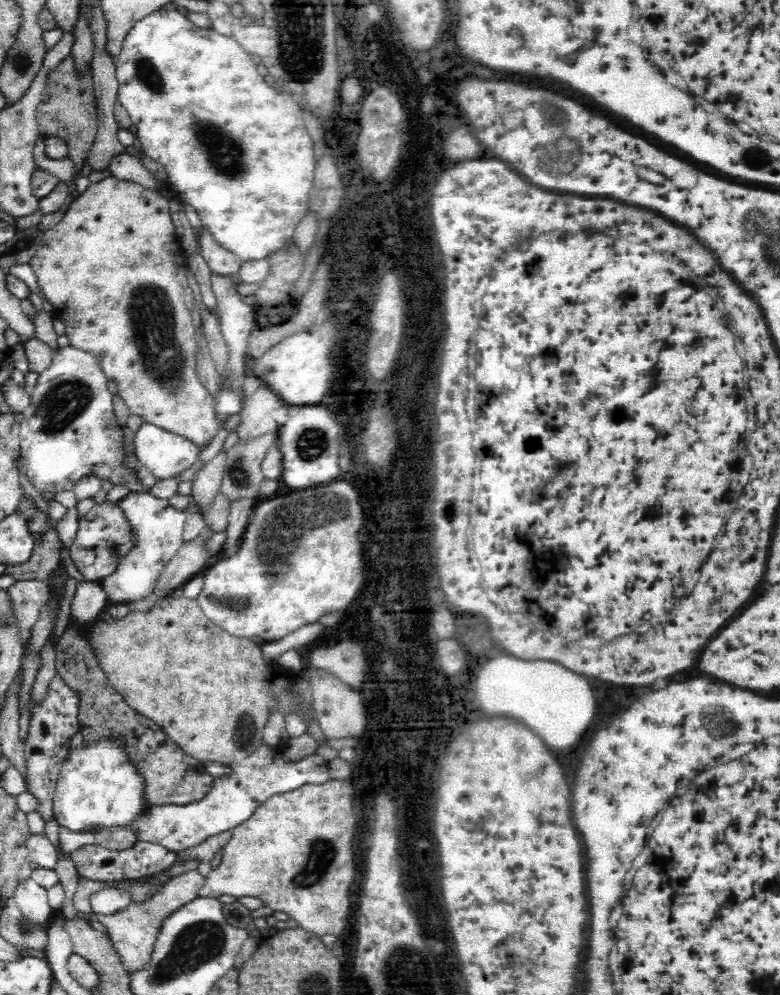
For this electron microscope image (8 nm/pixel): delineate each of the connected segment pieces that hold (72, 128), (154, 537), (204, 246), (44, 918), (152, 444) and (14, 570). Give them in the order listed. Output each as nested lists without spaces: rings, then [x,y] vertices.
[[[68,55],[62,59],[62,62],[57,63],[48,74],[45,76],[45,85],[40,96],[39,104],[35,111],[35,117],[38,123],[39,133],[42,137],[58,138],[67,143],[67,158],[72,160],[75,165],[77,174],[82,175],[82,169],[89,157],[94,144],[94,139],[97,137],[99,121],[97,118],[97,102],[95,101],[93,85],[93,75],[88,63],[83,69],[78,69],[73,55]]]
[[[128,493],[119,500],[125,517],[132,523],[138,542],[136,548],[118,564],[116,570],[100,580],[110,604],[136,602],[148,596],[156,584],[164,566],[178,552],[183,543],[183,528],[186,524],[184,510],[174,508],[168,500],[160,500],[152,493]]]
[[[202,228],[197,237],[201,255],[211,268],[211,272],[230,277],[239,271],[243,263],[241,258],[222,248],[206,228]]]
[[[28,878],[15,888],[13,899],[29,922],[47,928],[55,911],[48,905],[45,888]]]
[[[143,422],[135,432],[136,458],[158,480],[168,480],[188,470],[199,456],[196,446],[185,435],[168,431],[155,423]]]
[[[48,527],[45,533],[34,537],[33,553],[22,565],[6,566],[6,575],[17,581],[41,580],[46,582],[52,574],[52,568],[60,563],[59,536],[54,527]]]

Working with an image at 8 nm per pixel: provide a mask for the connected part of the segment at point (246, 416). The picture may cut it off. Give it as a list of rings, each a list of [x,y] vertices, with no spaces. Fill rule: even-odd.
[[[263,382],[253,395],[244,400],[237,425],[239,440],[250,440],[268,432],[275,432],[278,425],[272,412],[283,404],[281,398]]]

